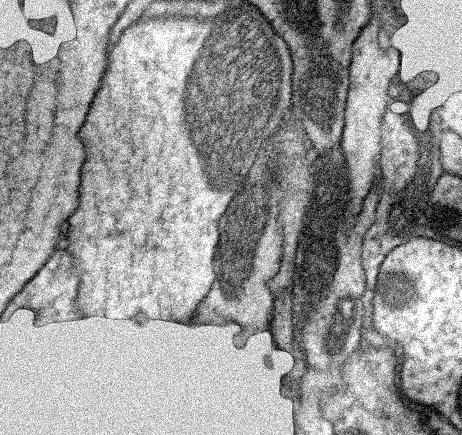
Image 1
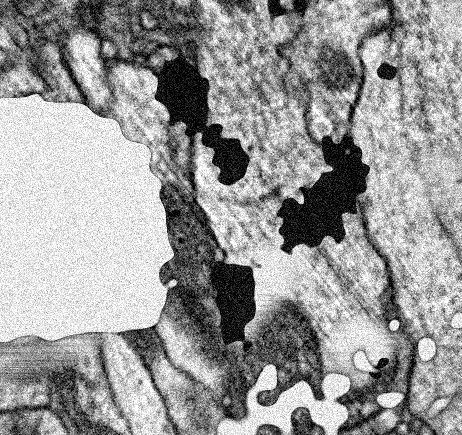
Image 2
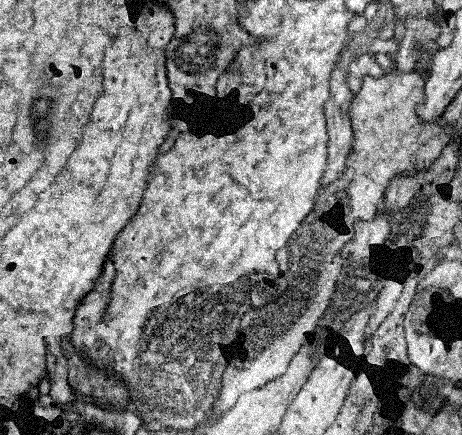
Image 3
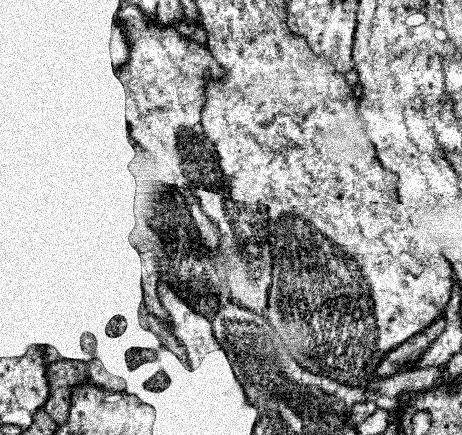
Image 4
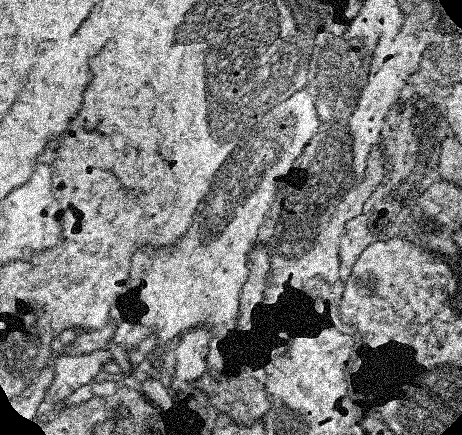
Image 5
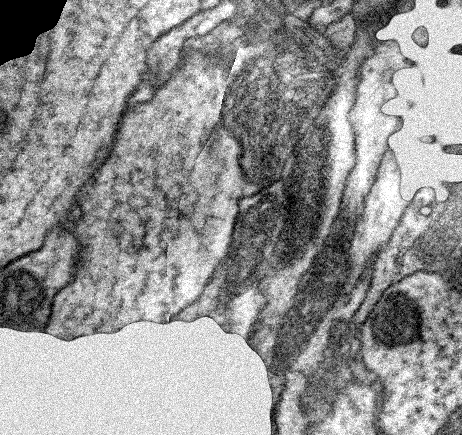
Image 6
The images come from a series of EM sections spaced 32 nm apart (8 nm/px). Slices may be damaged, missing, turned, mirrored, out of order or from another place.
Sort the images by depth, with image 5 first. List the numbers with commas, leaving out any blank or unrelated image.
5, 4, 1, 2, 3, 6

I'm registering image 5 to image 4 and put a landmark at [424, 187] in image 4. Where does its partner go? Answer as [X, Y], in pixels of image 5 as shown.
[44, 29]

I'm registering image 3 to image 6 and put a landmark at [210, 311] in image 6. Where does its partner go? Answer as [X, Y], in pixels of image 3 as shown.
[346, 164]

